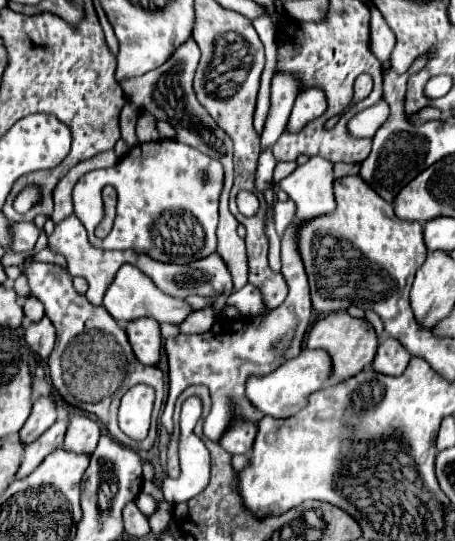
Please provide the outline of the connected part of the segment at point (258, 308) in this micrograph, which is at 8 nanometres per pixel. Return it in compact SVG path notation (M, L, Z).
M245 285L243 289L235 291L229 299L227 305L235 305L241 315L261 315L265 313L265 303L261 299L261 291L257 291L257 287L253 285Z

